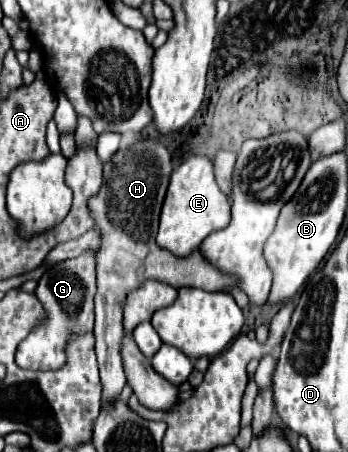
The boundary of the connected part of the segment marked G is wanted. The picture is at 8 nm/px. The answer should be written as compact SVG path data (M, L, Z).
M83 253L75 259L53 265L37 281L35 295L47 311L47 319L31 331L31 335L21 341L17 349L17 365L21 369L59 369L65 363L65 345L71 335L93 331L93 297L95 297L95 255Z

